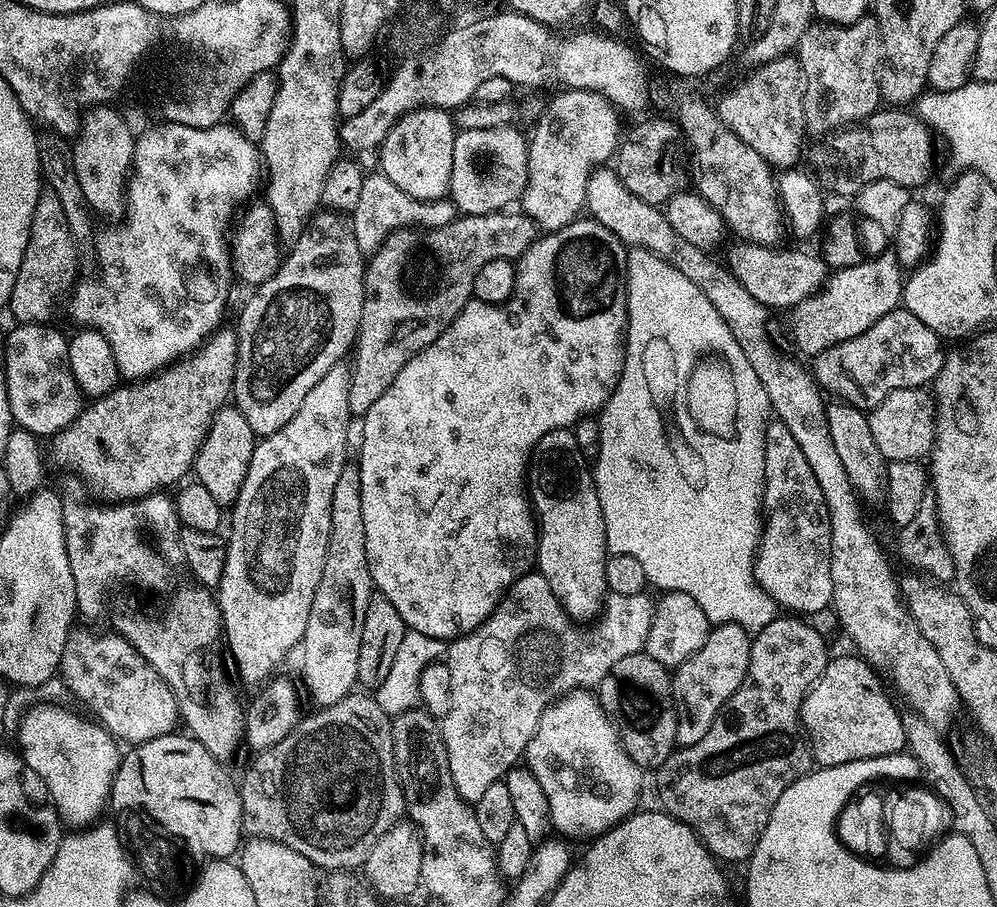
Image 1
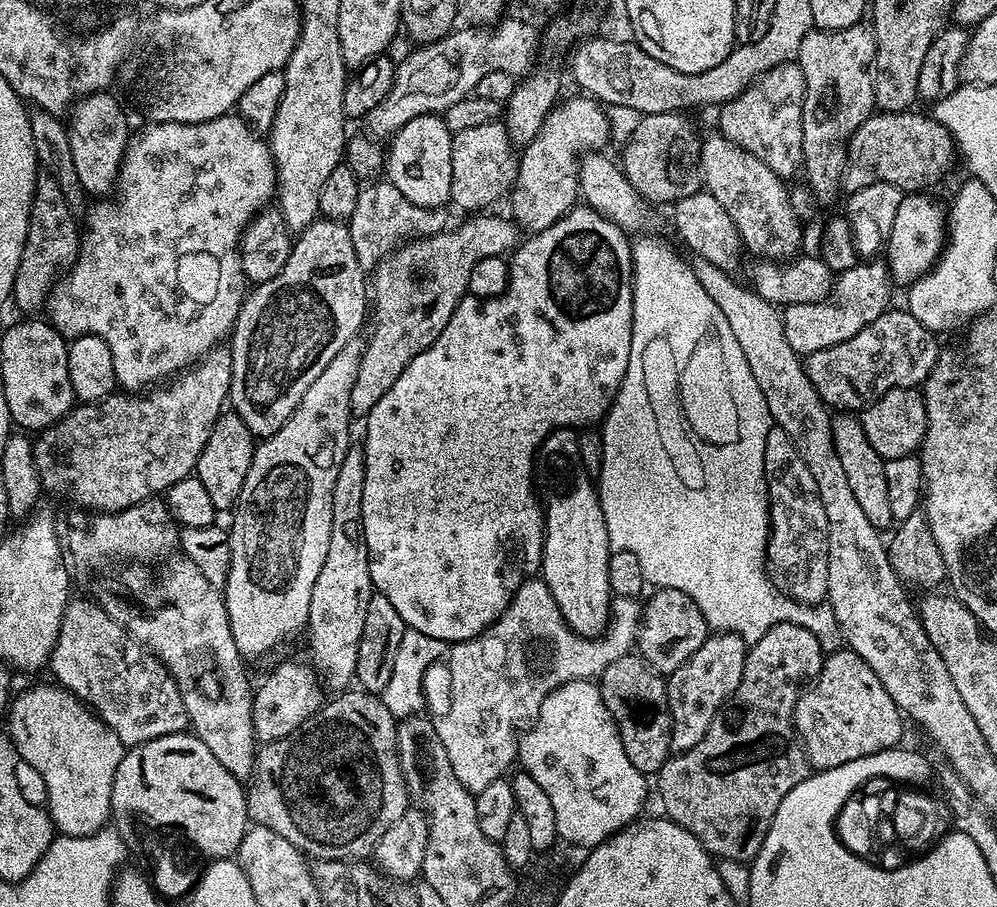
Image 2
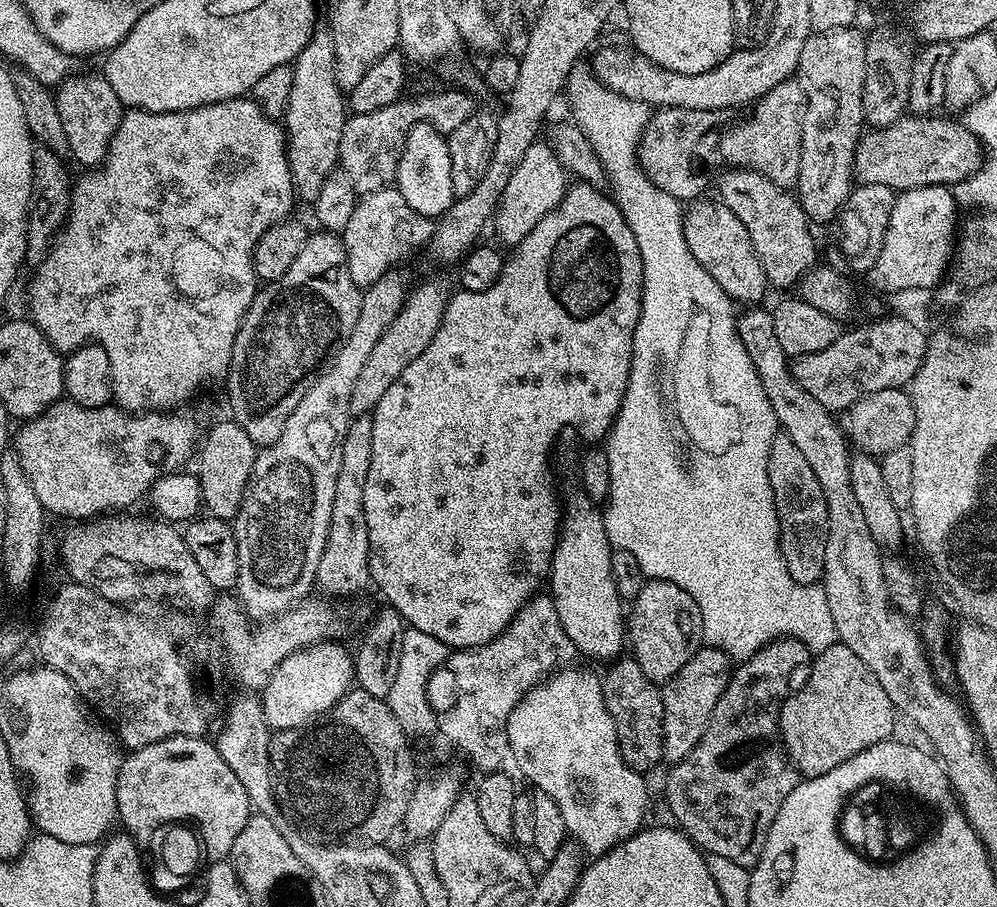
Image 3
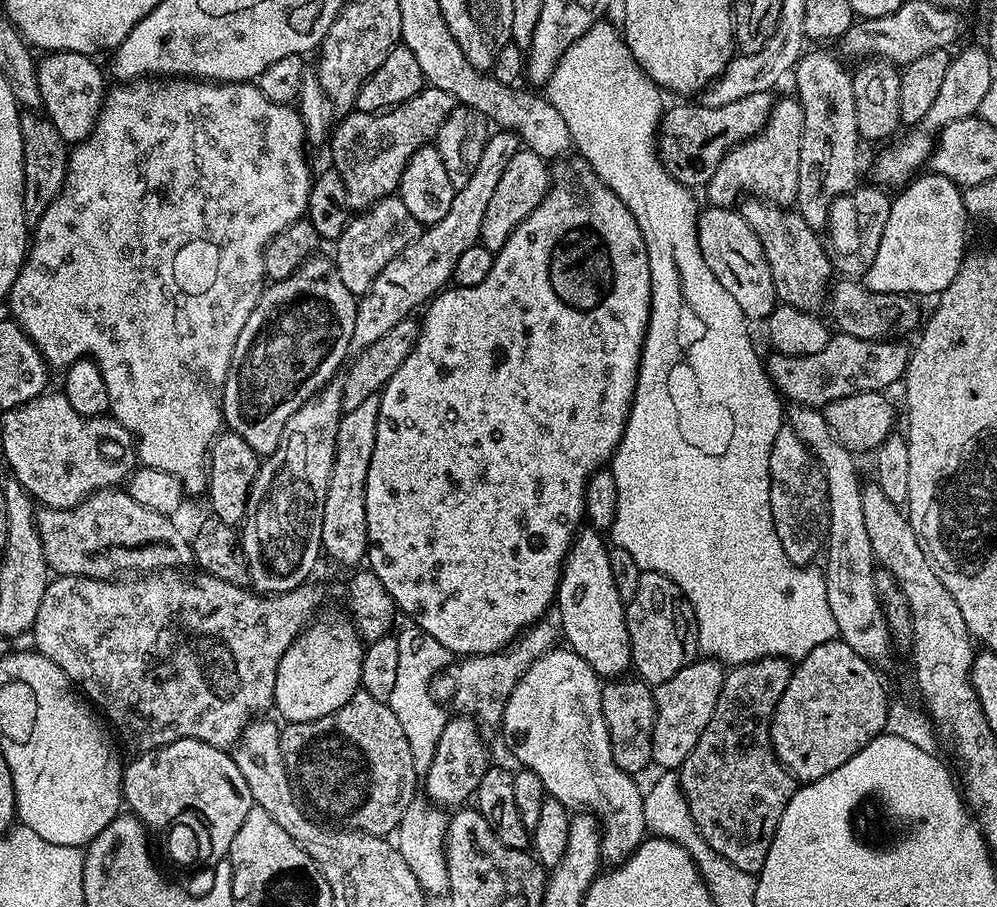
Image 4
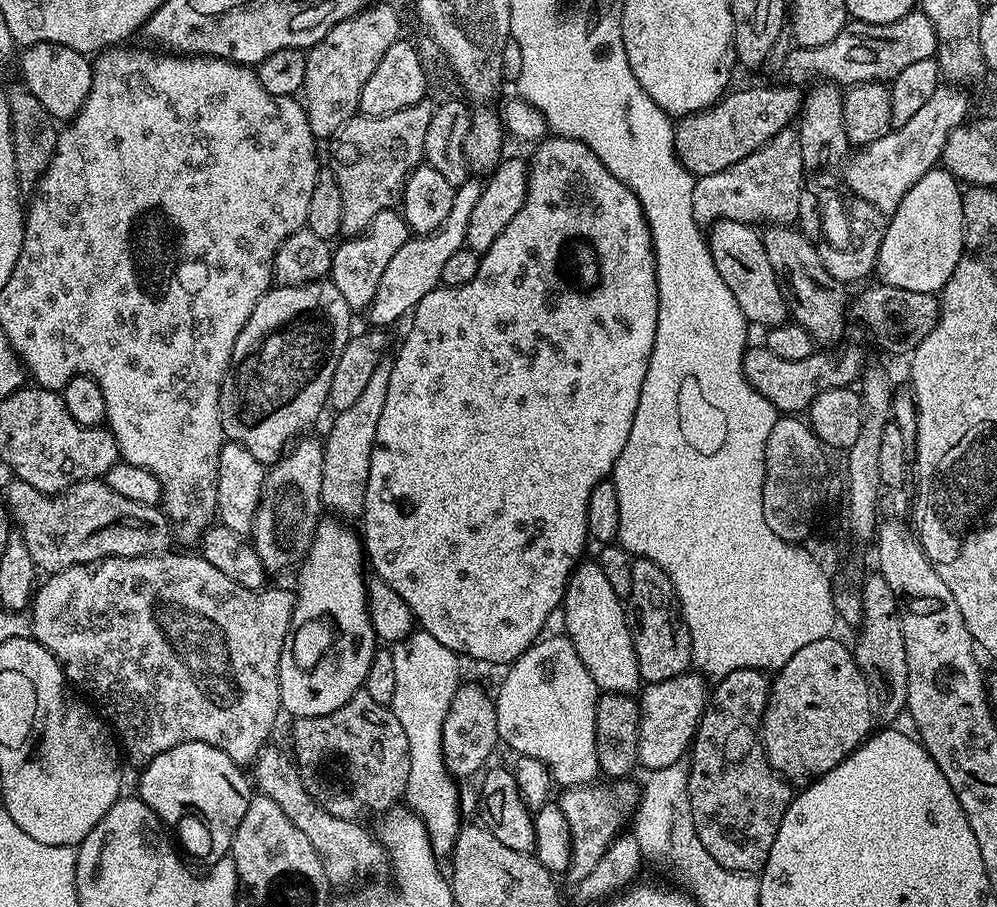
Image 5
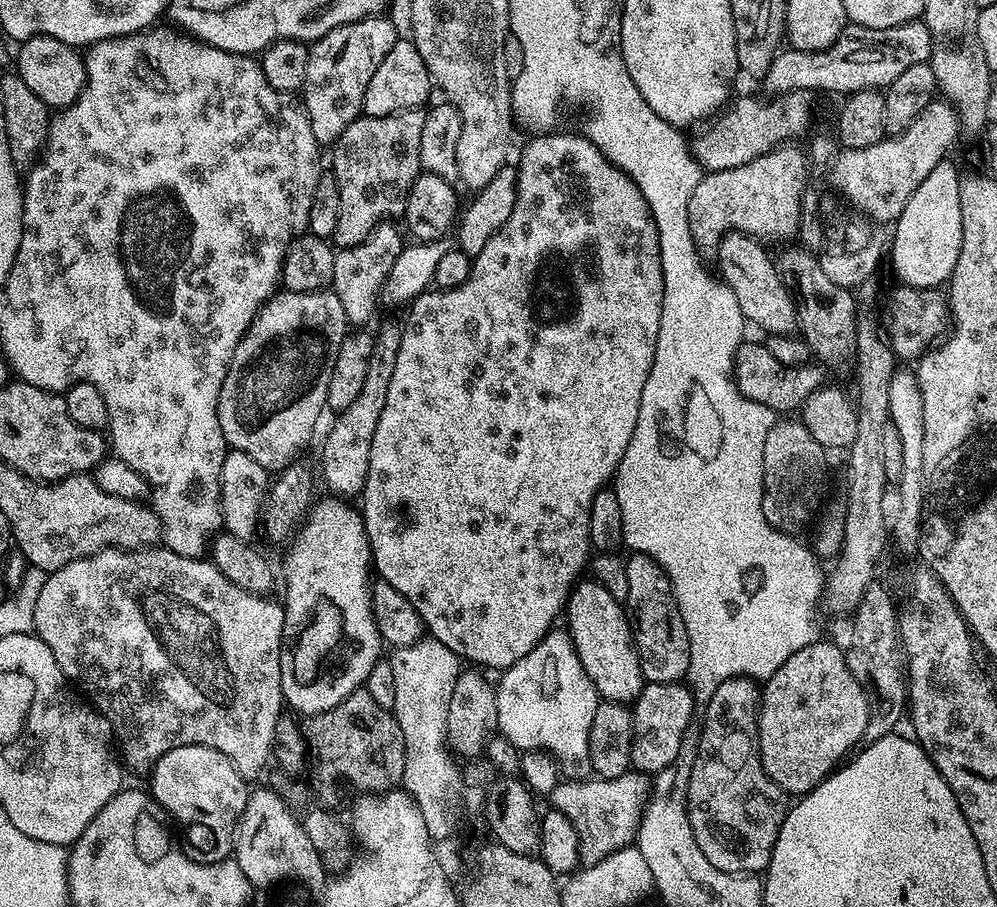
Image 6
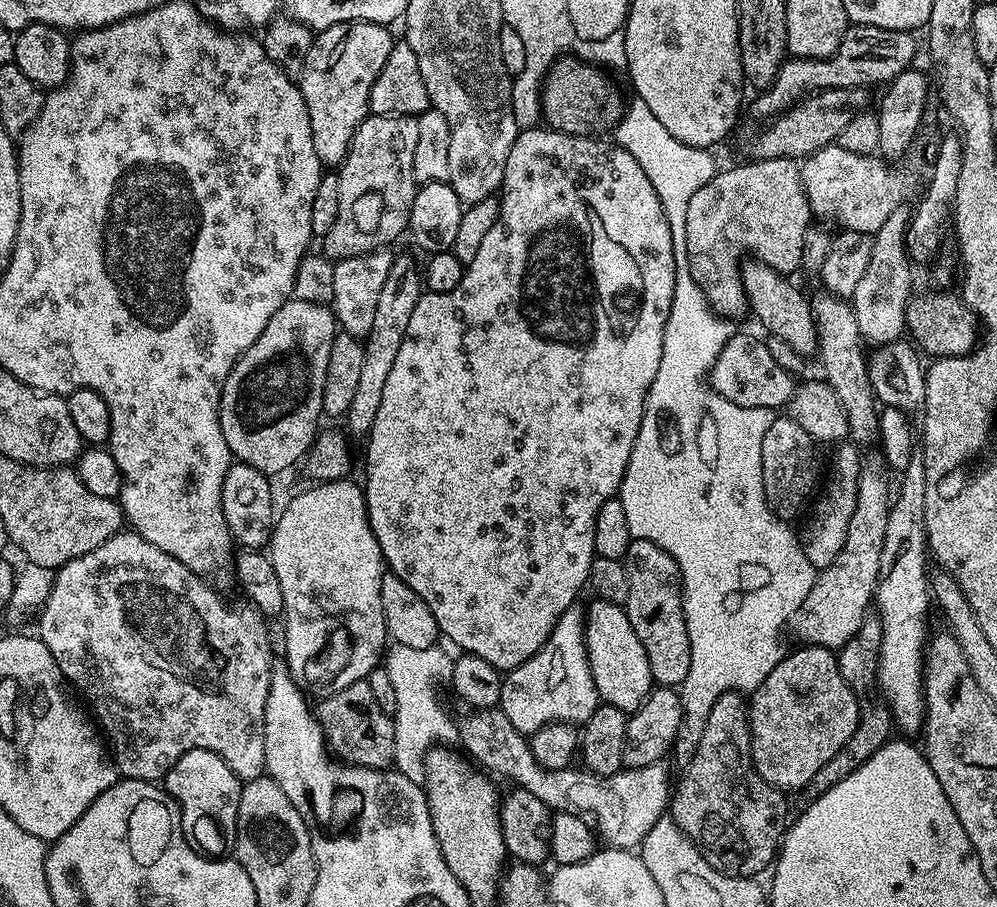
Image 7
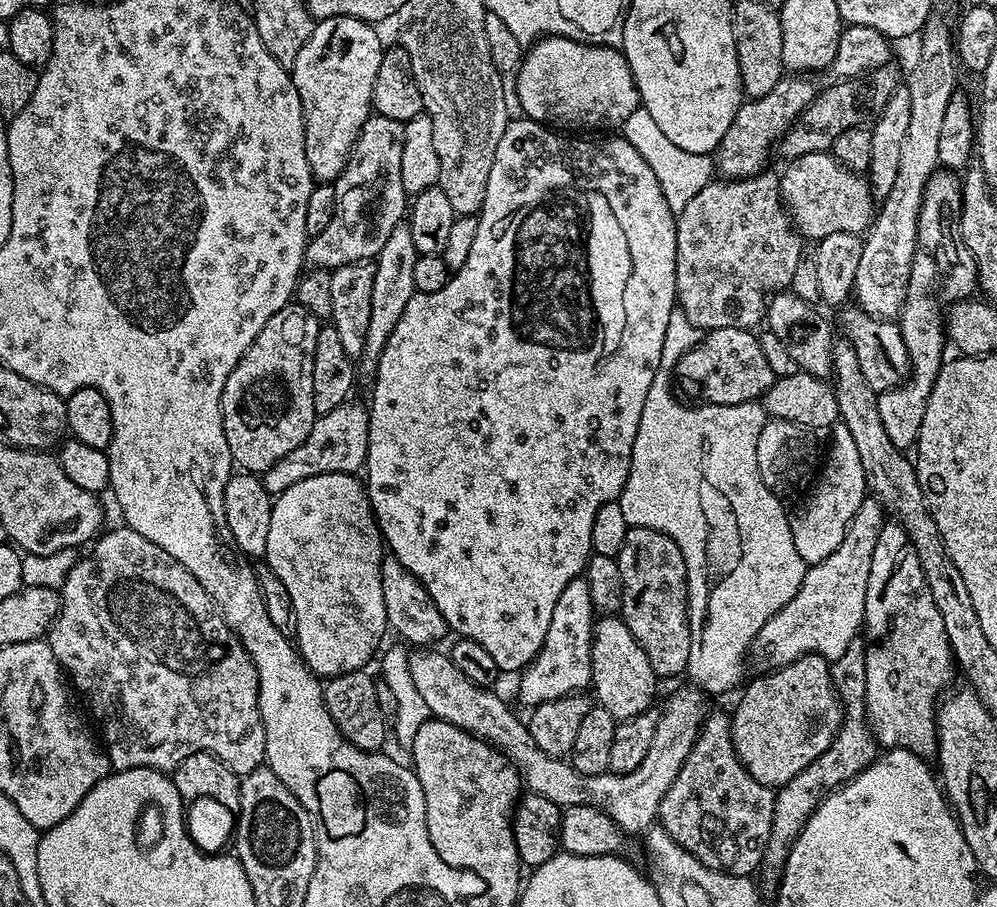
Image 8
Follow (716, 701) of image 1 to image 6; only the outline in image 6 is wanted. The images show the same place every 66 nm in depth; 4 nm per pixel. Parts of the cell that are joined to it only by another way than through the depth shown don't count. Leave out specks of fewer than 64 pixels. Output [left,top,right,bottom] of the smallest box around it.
[631,682,693,774]

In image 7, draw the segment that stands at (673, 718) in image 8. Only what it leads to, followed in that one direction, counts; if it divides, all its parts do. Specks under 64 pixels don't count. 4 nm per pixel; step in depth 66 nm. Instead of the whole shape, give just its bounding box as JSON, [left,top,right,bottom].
[458,707,670,849]

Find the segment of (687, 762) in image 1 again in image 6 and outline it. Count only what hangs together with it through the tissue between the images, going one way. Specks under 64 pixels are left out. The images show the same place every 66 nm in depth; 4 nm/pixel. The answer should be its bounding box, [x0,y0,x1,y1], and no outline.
[688,676,789,874]

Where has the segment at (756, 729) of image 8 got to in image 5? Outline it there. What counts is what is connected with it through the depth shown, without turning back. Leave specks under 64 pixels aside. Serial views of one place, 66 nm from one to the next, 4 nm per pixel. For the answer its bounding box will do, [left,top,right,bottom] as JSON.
[760,635,874,786]

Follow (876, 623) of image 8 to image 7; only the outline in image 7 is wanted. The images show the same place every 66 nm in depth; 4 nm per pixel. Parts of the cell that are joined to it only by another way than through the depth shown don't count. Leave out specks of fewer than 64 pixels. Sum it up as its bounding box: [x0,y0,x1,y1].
[874,451,930,733]

